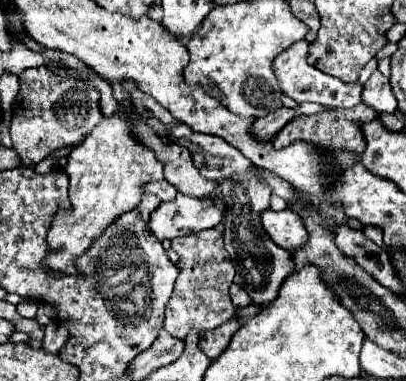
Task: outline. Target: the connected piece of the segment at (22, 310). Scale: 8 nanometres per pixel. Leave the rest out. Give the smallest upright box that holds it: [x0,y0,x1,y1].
[16,300,38,318]

